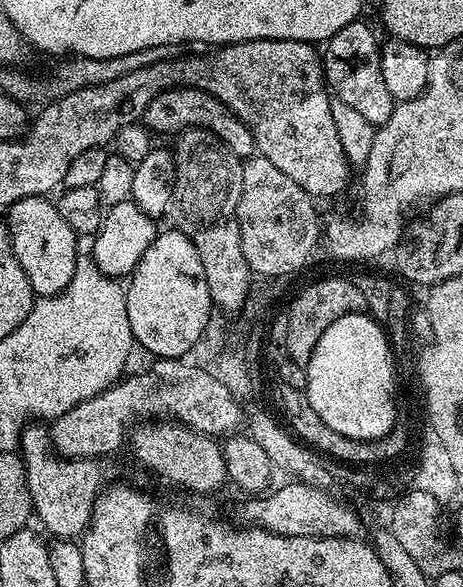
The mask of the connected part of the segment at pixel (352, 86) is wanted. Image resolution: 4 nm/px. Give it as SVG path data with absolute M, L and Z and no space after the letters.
M364 21L343 25L339 33L327 40L323 47L323 70L330 92L336 98L347 101L347 105L352 105L363 117L367 117L367 121L380 125L391 117L395 100L383 82L381 43Z

